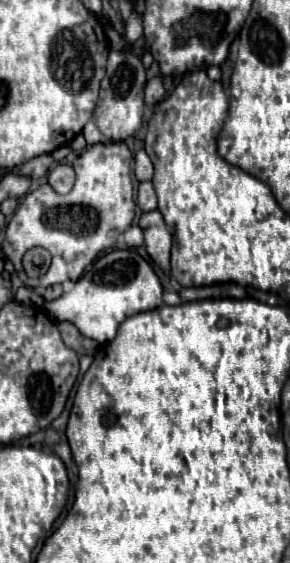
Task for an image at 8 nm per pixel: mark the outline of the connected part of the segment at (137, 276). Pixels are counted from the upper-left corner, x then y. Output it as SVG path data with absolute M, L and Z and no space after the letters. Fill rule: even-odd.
M127 249L111 251L99 257L69 293L63 293L59 299L45 303L45 309L53 321L69 321L79 329L83 337L105 345L115 337L123 319L161 305L163 287L153 267L139 253Z

